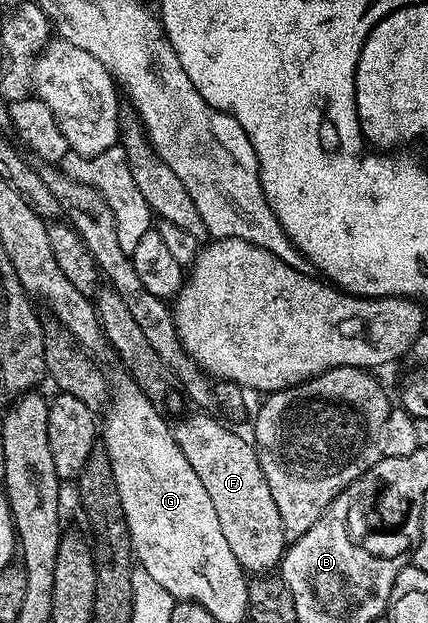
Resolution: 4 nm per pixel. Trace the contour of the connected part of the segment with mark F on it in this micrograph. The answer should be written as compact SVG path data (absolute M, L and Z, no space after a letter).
M193 412L182 420L178 426L172 427L179 448L183 448L183 456L187 456L187 464L195 468L195 476L199 476L203 488L207 488L207 496L211 496L211 504L215 504L215 516L219 516L219 524L223 528L223 537L231 552L235 552L235 560L250 575L265 576L276 571L281 565L281 557L287 549L285 529L279 520L279 508L275 508L275 500L271 496L271 488L267 488L267 476L263 476L263 468L257 459L257 451L248 437L240 438L233 430L228 430L209 412Z

